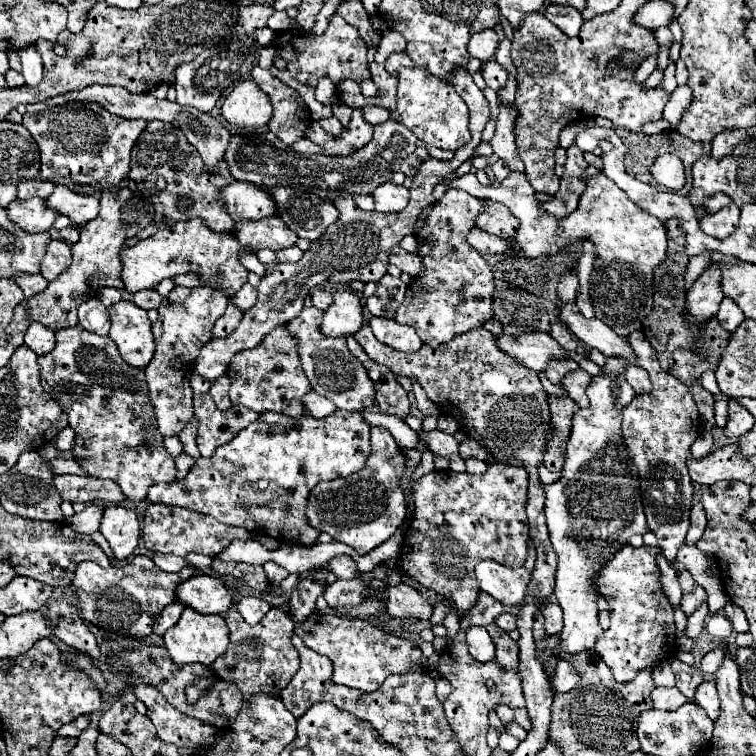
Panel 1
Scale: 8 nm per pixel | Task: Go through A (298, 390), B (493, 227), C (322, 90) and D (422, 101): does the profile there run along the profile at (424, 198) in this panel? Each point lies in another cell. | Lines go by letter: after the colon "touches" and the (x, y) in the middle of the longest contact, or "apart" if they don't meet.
A: touches (253, 347)
B: apart
C: apart
D: touches (468, 113)

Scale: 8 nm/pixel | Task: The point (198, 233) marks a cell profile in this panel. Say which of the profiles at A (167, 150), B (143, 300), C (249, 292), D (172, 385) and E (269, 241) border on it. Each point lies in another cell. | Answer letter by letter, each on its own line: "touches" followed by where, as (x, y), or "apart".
A: touches (201, 220)
B: touches (143, 289)
C: touches (238, 290)
D: touches (217, 289)
E: touches (239, 242)

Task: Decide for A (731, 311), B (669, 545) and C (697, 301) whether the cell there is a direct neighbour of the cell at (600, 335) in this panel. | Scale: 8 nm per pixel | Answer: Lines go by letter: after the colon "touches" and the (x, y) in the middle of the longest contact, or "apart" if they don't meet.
A: apart
B: touches (632, 349)
C: apart

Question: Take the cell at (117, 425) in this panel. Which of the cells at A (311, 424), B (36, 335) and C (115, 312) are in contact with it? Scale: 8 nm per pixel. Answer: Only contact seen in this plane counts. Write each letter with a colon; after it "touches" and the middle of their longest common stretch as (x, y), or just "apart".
A: touches (158, 483)
B: touches (52, 348)
C: touches (122, 356)

